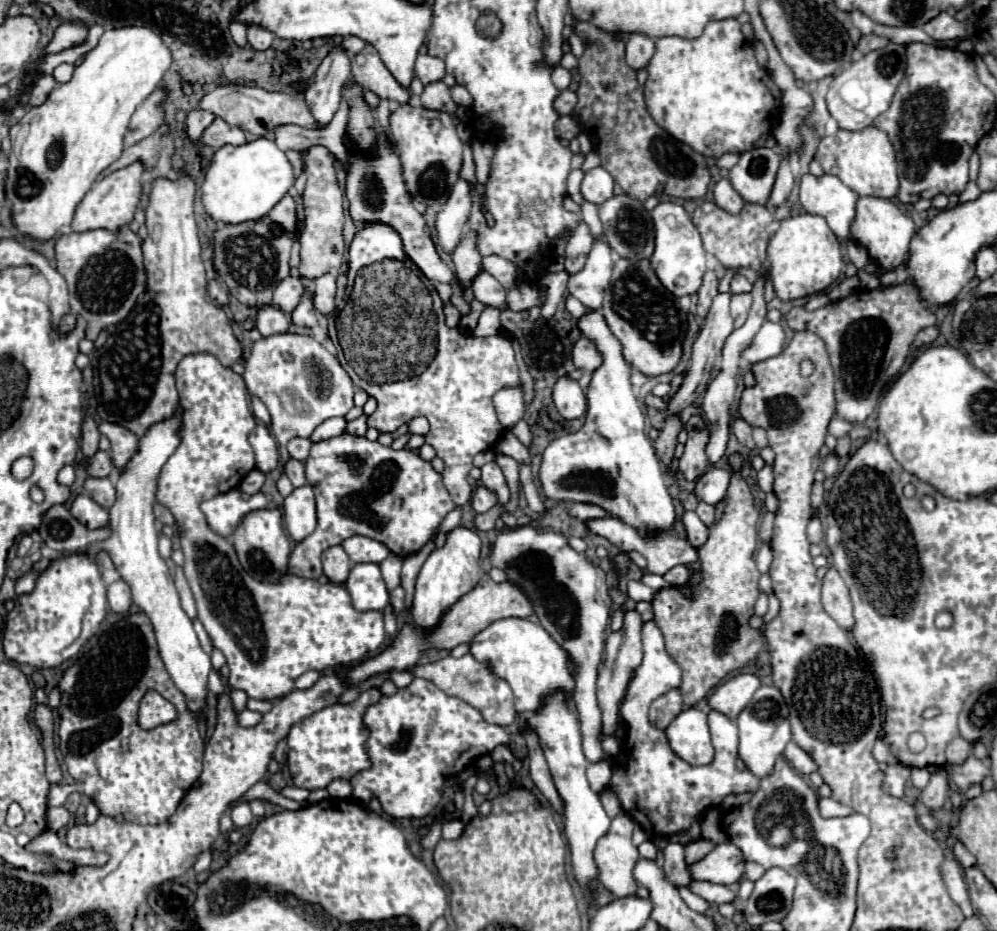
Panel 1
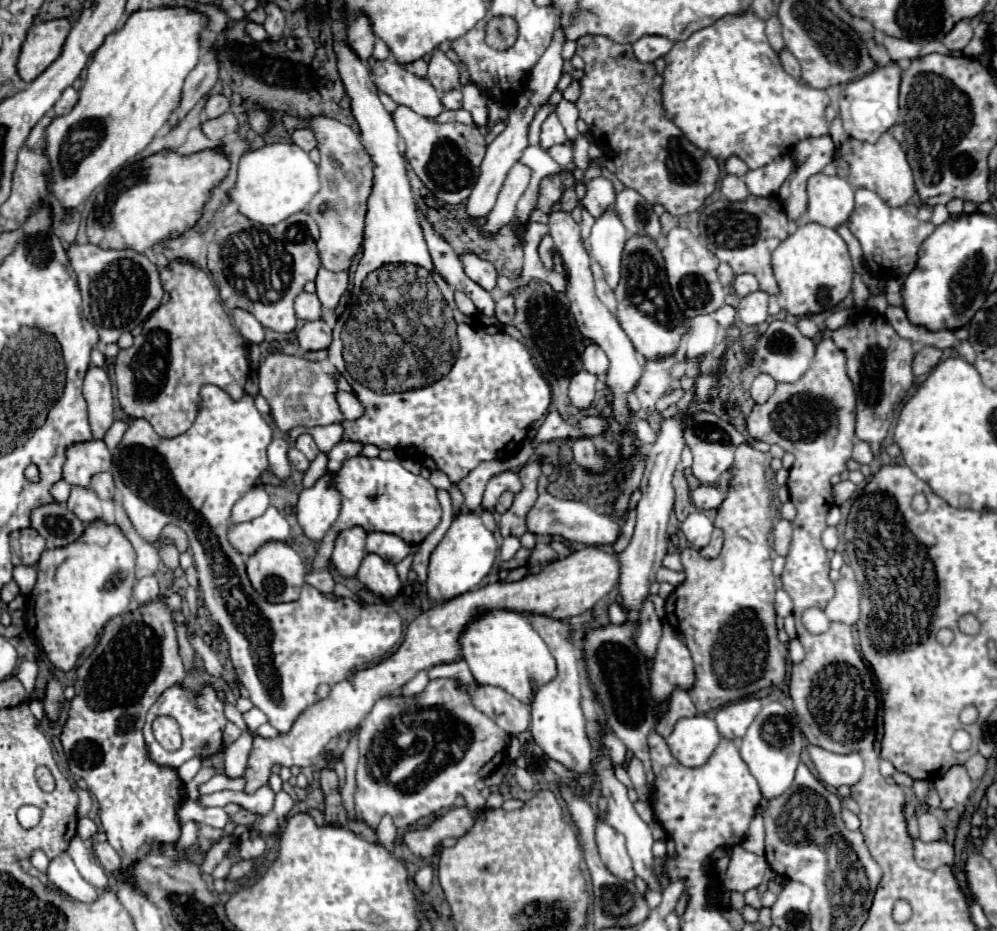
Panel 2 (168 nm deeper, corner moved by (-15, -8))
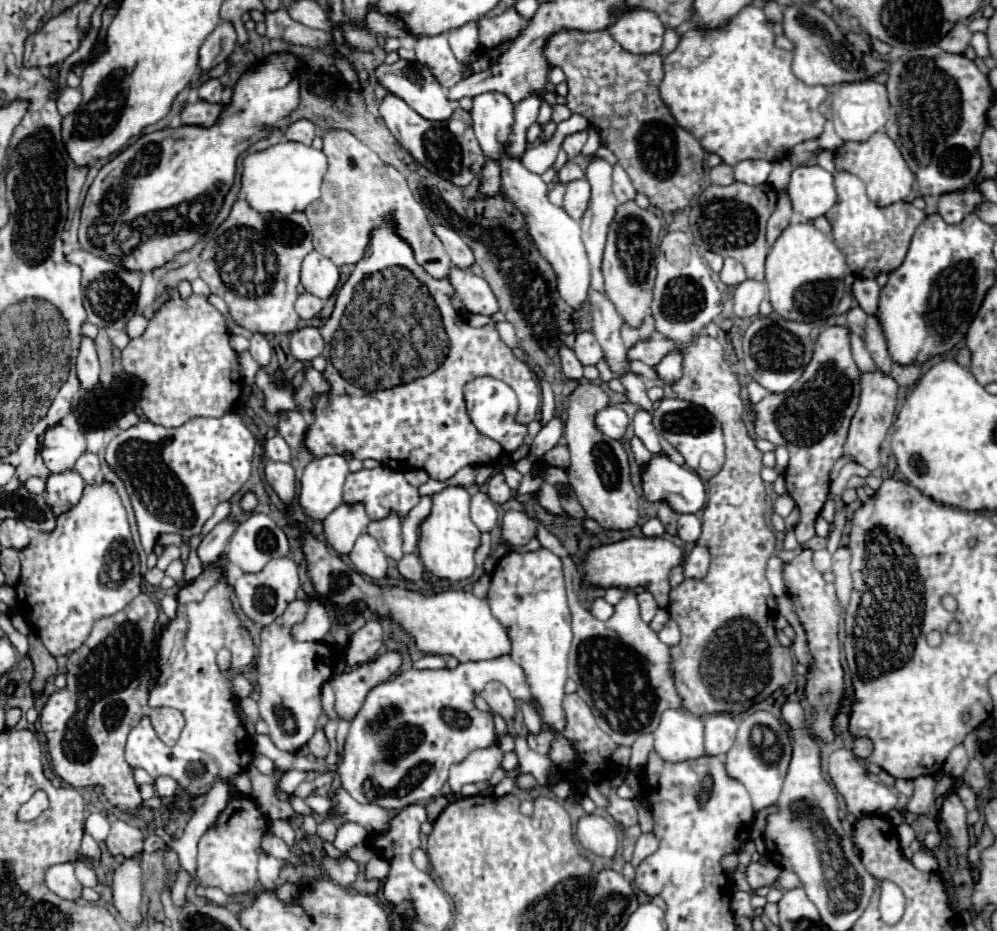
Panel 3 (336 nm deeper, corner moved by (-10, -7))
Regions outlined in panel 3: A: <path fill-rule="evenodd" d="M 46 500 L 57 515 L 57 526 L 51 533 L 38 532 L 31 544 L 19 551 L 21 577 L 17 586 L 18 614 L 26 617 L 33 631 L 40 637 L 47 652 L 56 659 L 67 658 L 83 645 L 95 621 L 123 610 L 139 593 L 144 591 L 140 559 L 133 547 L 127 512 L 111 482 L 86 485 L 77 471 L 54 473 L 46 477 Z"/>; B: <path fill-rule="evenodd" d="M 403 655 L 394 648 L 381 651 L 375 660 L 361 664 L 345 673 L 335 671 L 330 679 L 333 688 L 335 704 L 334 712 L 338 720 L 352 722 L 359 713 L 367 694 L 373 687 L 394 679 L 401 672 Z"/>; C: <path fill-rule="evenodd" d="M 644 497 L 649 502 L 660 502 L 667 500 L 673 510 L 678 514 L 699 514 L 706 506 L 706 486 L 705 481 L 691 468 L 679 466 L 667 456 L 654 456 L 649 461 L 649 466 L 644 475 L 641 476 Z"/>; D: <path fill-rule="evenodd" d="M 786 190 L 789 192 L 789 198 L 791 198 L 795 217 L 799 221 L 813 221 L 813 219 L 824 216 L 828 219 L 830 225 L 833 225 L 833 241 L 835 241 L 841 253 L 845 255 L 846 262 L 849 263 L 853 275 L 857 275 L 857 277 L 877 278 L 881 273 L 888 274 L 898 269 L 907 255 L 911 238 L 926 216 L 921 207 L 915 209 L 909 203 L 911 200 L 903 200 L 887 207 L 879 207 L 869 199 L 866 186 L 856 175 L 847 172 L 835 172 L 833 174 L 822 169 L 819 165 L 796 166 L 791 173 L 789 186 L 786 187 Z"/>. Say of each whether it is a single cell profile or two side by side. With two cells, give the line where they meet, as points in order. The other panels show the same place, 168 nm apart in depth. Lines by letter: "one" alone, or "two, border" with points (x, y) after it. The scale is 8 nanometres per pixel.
A: two, border (86, 485), (80, 499), (57, 516)
B: one
C: one
D: two, border (834, 174), (833, 182), (837, 198), (824, 216)

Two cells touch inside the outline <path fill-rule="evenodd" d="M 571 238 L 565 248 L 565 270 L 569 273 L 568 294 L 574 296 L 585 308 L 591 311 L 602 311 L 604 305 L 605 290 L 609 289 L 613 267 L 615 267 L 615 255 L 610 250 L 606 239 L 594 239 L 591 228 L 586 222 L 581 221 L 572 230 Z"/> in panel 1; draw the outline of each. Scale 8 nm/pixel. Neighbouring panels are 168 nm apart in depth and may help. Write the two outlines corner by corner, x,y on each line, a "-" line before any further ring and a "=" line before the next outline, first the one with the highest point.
581,221
572,231
573,234
567,242
564,254
565,270
569,275
575,274
584,268
594,241
591,228
584,221
=
594,239
584,268
570,275
568,294
574,296
588,310
601,312
615,261
615,255
606,239

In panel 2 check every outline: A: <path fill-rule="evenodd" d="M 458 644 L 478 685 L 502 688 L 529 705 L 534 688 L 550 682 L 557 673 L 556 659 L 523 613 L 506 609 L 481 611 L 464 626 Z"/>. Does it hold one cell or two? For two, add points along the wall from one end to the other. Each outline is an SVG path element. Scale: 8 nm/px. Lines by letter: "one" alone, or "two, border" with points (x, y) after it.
A: one

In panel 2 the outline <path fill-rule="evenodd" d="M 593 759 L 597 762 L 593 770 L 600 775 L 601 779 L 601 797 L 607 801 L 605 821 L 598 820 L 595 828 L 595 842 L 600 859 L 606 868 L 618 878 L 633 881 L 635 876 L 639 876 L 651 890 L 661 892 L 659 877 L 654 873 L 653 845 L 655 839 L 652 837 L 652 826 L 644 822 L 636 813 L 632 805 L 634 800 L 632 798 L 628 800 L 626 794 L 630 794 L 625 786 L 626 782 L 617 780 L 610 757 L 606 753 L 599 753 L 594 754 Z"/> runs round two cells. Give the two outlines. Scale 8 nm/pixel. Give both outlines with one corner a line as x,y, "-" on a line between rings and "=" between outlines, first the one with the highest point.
606,753
594,754
593,759
597,762
595,772
600,775
602,793
601,797
607,801
607,813
605,814
605,823
612,829
617,830
620,834
624,835
626,842
626,849
629,854
629,858
632,859
632,868
635,872
635,876
642,878
643,882
654,891
661,892
661,884
659,877
654,873
654,860
653,845
655,839
652,837
652,826
648,825
642,818
636,813
634,806
632,805
634,800
632,798
628,800
629,791
627,790
625,783
617,780
615,769
612,765
610,757
=
597,821
595,828
595,842
600,859
606,868
622,880
633,881
635,872
632,859
626,849
623,834
612,829
605,821

